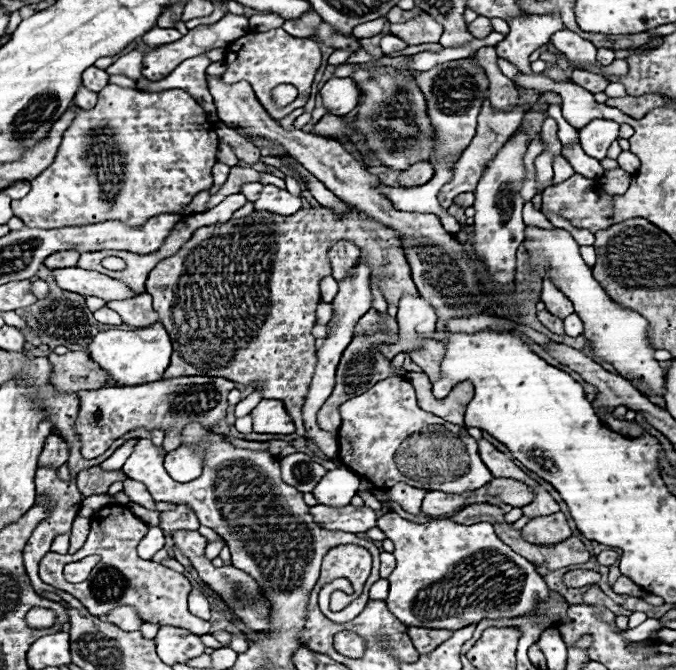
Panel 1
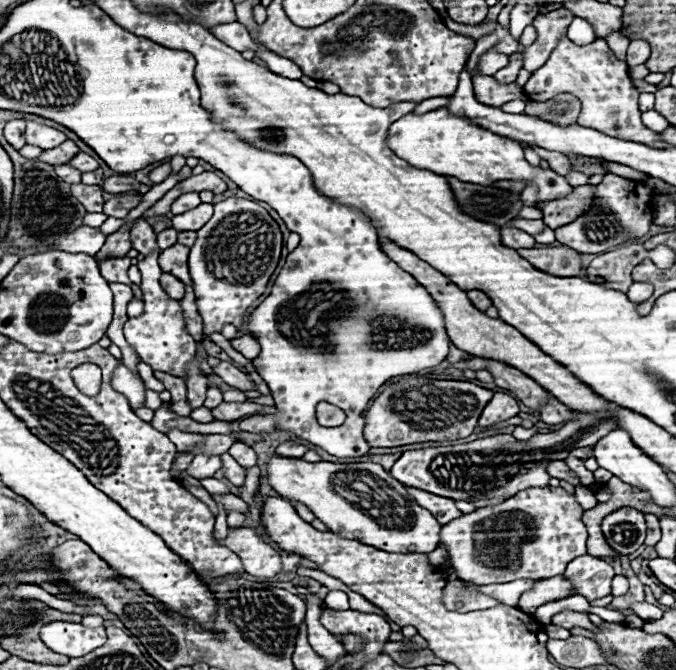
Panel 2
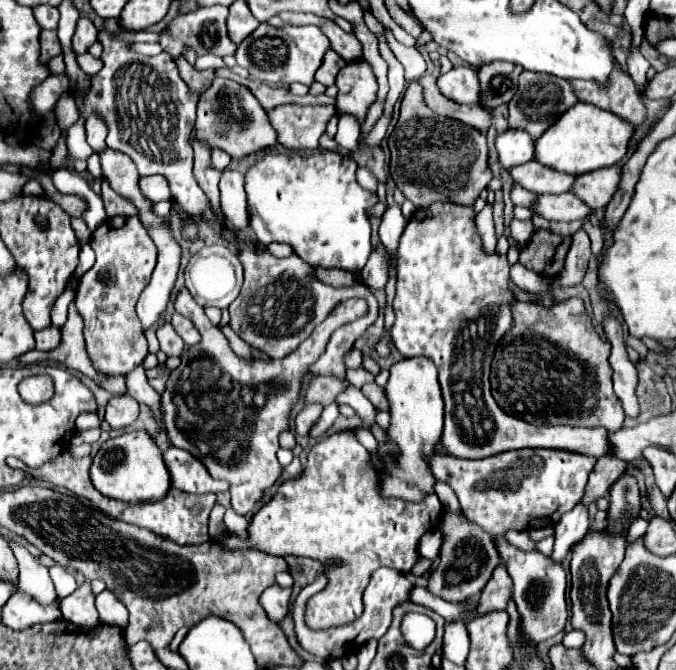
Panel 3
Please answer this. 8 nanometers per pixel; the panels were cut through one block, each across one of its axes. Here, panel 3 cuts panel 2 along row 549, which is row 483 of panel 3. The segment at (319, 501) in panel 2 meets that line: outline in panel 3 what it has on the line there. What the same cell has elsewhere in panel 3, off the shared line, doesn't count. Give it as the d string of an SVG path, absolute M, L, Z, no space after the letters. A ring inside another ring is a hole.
M404 358L390 368L388 384L384 386L384 394L390 406L390 428L386 430L388 442L398 446L398 450L386 452L392 462L384 462L384 452L376 448L370 454L370 464L380 474L380 490L384 498L402 498L408 502L420 502L424 496L434 494L434 476L430 474L430 462L426 458L434 456L434 450L442 436L442 418L444 418L444 402L438 384L436 366L424 358Z

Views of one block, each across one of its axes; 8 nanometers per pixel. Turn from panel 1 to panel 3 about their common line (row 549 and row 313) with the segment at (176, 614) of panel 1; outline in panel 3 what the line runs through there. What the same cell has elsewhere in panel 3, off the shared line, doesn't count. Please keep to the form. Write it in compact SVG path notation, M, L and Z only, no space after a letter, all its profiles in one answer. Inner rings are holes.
M136 216L104 220L92 232L90 246L96 252L96 264L80 278L74 300L84 318L86 350L98 374L124 376L148 354L148 342L136 316L136 302L150 282L158 250Z

